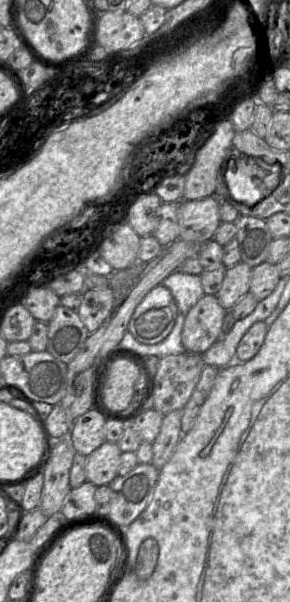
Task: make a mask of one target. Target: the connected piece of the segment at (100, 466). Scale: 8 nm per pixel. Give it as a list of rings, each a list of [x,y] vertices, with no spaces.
[[[105,441],[86,459],[86,481],[96,487],[108,485],[118,476],[121,450],[116,442]]]

